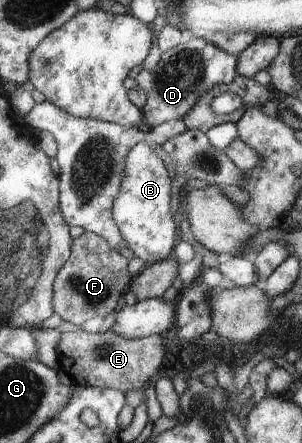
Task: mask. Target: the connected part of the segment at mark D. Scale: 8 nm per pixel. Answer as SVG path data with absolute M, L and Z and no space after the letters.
M203 37L186 38L178 46L163 52L155 68L137 74L136 84L147 92L147 102L142 109L143 122L137 126L154 129L165 121L182 120L207 90L231 84L239 76L238 66L237 55L217 48Z

